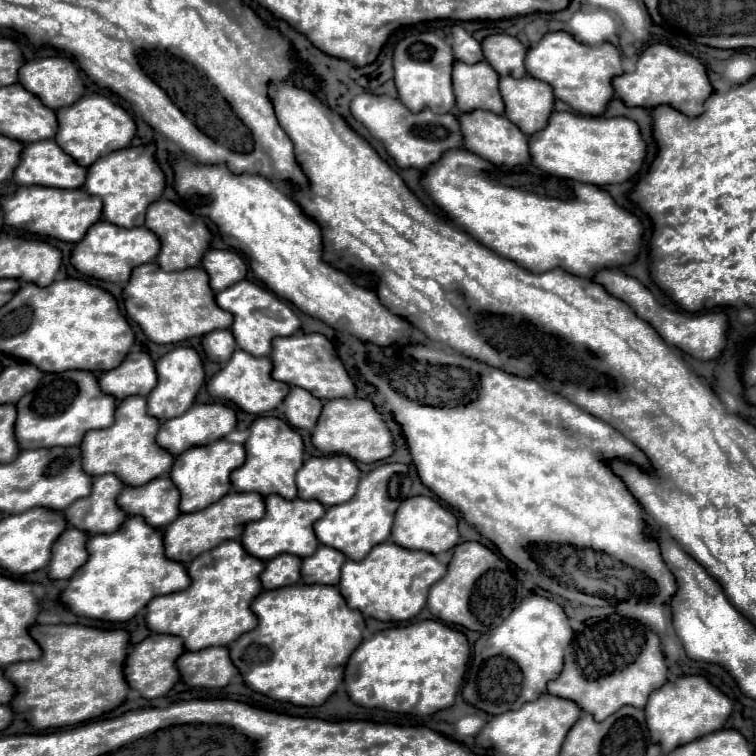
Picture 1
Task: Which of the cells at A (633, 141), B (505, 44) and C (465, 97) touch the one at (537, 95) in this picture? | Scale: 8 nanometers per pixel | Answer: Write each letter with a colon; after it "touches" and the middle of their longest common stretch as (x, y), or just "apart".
A: touches (545, 124)
B: touches (513, 76)
C: touches (501, 95)

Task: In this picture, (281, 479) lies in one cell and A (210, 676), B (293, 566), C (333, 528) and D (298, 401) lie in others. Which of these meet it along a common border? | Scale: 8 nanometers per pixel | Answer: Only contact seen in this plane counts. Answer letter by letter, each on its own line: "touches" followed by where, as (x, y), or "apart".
A: apart
B: apart
C: apart
D: touches (290, 425)

